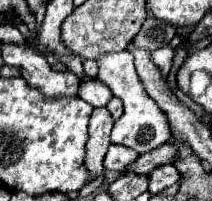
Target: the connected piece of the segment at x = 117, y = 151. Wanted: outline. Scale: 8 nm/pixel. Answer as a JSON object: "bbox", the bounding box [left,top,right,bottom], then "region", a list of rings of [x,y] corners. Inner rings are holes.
{"bbox":[104,144,138,172],"region":[[[110,144],[108,148],[108,154],[104,158],[104,168],[106,170],[118,170],[118,172],[124,172],[130,162],[136,162],[138,154],[134,150],[128,150],[126,146],[116,146],[116,144]]]}

